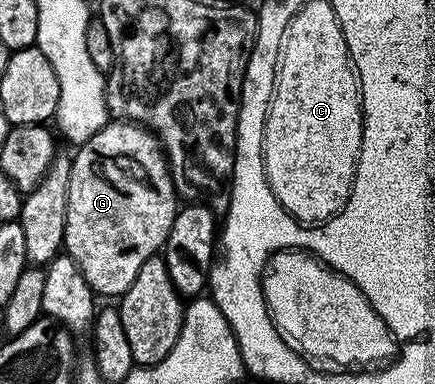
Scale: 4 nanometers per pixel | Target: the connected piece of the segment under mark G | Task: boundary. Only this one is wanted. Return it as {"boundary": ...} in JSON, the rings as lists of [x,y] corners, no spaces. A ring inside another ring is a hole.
{"boundary":[[[118,120],[108,121],[107,125],[101,128],[101,132],[97,132],[97,136],[93,136],[88,142],[82,143],[76,150],[79,151],[73,154],[71,158],[63,250],[75,261],[77,268],[81,268],[85,280],[91,285],[91,289],[95,291],[96,295],[115,294],[114,296],[122,296],[129,288],[129,284],[133,284],[133,280],[137,280],[137,271],[141,269],[141,264],[145,264],[145,260],[156,257],[162,251],[163,241],[169,236],[169,228],[175,219],[177,195],[175,185],[171,179],[171,169],[167,166],[167,156],[163,153],[163,148],[160,146],[158,138],[147,127],[134,122],[121,122]]]}

